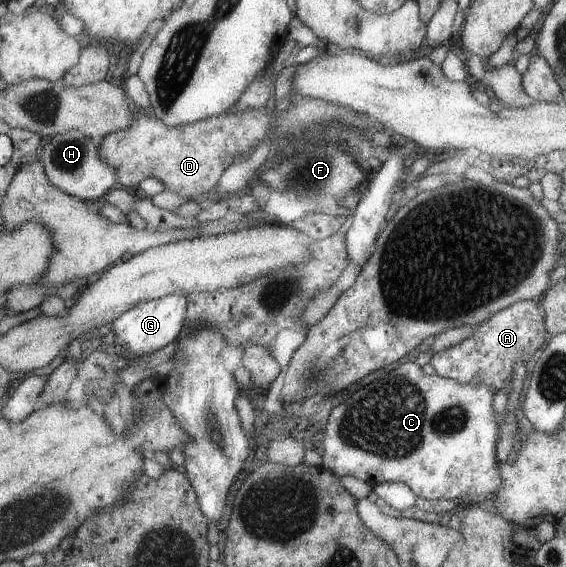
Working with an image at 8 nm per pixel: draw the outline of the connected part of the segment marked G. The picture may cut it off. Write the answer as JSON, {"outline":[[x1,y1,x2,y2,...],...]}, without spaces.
{"outline":[[171,294,137,303,111,322,114,343,110,349,138,356,150,354,165,347,169,342,178,338,178,333,182,330,185,321,185,309,186,295,183,294]]}

